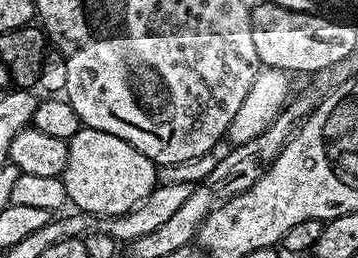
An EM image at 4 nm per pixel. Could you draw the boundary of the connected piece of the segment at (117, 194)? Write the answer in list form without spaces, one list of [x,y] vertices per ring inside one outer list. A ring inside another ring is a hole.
[[[83,126],[67,143],[67,166],[60,178],[69,195],[68,203],[73,204],[76,211],[89,212],[92,216],[118,216],[143,202],[143,198],[147,198],[147,194],[151,194],[151,190],[159,183],[158,165],[148,160],[139,150],[135,150],[135,146],[123,142],[123,138],[115,138],[115,134],[103,134],[103,130]]]

